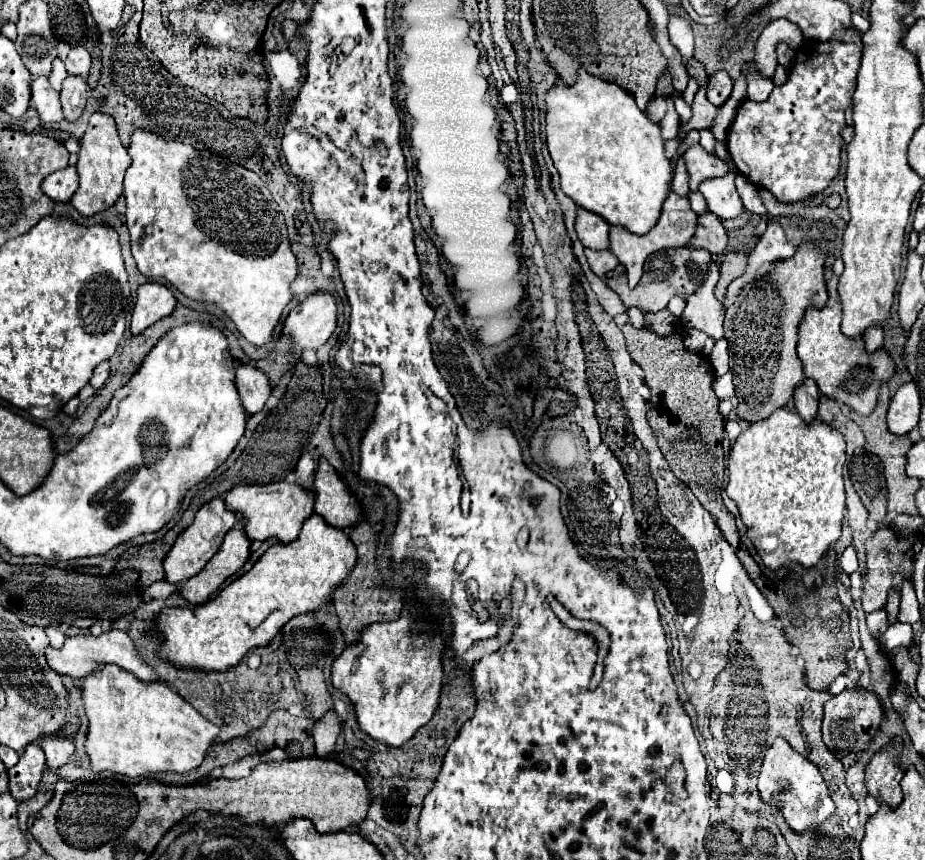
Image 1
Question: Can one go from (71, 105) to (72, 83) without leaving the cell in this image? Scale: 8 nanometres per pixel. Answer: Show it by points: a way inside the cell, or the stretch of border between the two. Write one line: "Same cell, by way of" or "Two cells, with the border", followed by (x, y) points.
Same cell, by way of (76, 93)

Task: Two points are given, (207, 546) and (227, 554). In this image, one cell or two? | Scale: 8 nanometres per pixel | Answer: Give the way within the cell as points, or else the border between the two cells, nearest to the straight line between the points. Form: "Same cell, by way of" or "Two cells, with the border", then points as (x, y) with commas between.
Two cells, with the border (186, 580), (194, 577), (194, 575), (197, 575), (204, 569), (206, 563), (218, 552), (226, 533), (232, 529), (238, 522), (238, 519)

